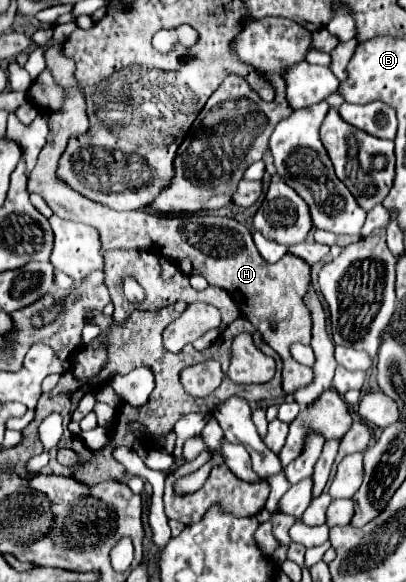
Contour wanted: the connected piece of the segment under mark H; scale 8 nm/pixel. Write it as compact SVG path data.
M54 43L46 49L46 69L52 73L54 81L64 91L64 103L60 111L50 113L50 133L48 141L40 151L38 163L28 175L28 193L40 195L46 205L54 211L54 215L66 221L78 221L90 225L98 231L102 247L108 249L144 249L160 257L168 257L182 265L182 259L190 261L190 275L204 275L208 283L214 287L226 289L234 299L243 317L246 317L256 329L262 333L266 343L282 357L284 375L282 389L292 395L296 389L302 389L314 381L314 371L310 367L300 365L290 355L292 343L308 345L312 339L312 315L304 303L304 295L310 289L310 265L288 253L276 265L270 265L258 253L250 231L228 217L204 217L204 215L150 215L146 211L128 211L118 213L110 207L90 201L78 191L74 191L68 183L58 177L58 161L68 145L72 135L82 135L88 131L90 121L86 115L86 99L80 91L80 85L74 77L74 59L66 57L62 51L62 43Z

